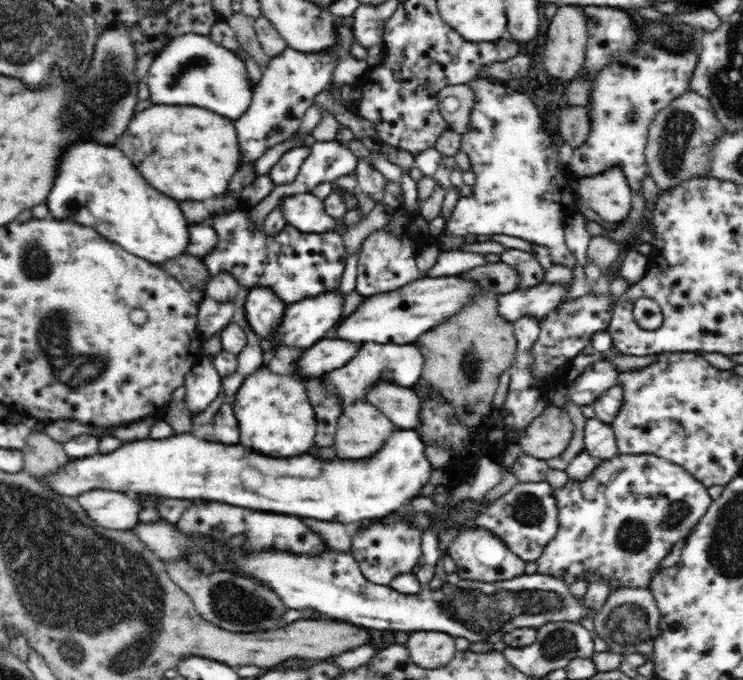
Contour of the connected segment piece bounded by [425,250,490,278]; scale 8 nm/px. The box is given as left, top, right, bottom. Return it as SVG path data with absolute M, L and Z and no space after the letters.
M452 250L451 252L441 251L437 262L426 271L425 276L440 278L444 276L444 272L465 272L487 264L490 263L482 255L456 250Z

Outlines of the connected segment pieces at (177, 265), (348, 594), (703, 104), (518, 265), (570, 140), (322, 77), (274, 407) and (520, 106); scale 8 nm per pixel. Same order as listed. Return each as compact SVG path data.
M184 254L172 262L166 262L162 268L190 291L199 292L203 298L206 298L207 292L205 290L212 274L209 274L208 267L202 259Z
M331 548L315 557L272 551L238 553L235 562L247 574L267 582L287 608L314 608L326 618L391 634L447 632L454 638L466 638L470 643L494 644L515 628L536 629L562 620L576 623L586 614L584 603L574 600L564 580L538 572L492 583L460 579L457 584L444 582L438 589L423 586L418 594L405 595L390 586L365 580L351 552Z
M688 90L676 97L666 108L656 112L654 120L649 127L647 145L644 156L648 161L648 168L654 182L656 182L660 192L668 191L676 184L684 183L684 180L692 179L692 176L703 177L707 172L708 164L712 160L712 144L719 139L720 134L724 132L724 125L716 116L711 102L701 94Z
M517 249L506 250L501 255L501 262L508 264L518 273L516 291L527 291L545 281L546 271L532 253Z
M572 105L560 112L558 128L565 142L576 148L588 138L591 118L584 107Z
M337 25L335 32L337 43L329 53L302 53L287 46L282 54L272 57L269 65L262 70L262 79L254 86L248 110L245 110L238 120L233 121L239 147L243 152L242 164L258 160L268 148L284 142L298 130L304 113L313 105L316 94L329 86L334 68L349 54L352 32Z
M268 366L256 370L244 379L232 400L234 414L240 422L240 444L258 450L272 458L290 458L308 454L315 446L316 413L308 402L304 385L290 375L272 372Z
M485 78L470 80L467 85L474 95L474 104L468 116L468 132L464 132L460 138L460 150L468 156L475 182L471 186L472 195L467 198L460 197L458 200L444 233L461 237L473 234L519 238L546 246L550 251L552 263L563 264L572 269L577 259L569 252L565 241L566 214L562 202L566 200L560 198L566 198L564 190L570 192L574 189L570 188L570 182L562 172L558 151L560 146L547 134L539 109L526 94L490 84Z

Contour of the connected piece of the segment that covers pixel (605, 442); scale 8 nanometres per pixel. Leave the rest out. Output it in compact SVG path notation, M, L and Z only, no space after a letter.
M596 417L585 422L583 441L585 451L597 459L610 460L619 453L611 424L606 424Z

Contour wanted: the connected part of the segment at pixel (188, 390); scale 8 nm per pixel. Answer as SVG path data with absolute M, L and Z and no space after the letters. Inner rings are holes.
M202 355L198 364L185 376L185 401L192 420L206 410L222 391L223 376L212 362L211 356Z

